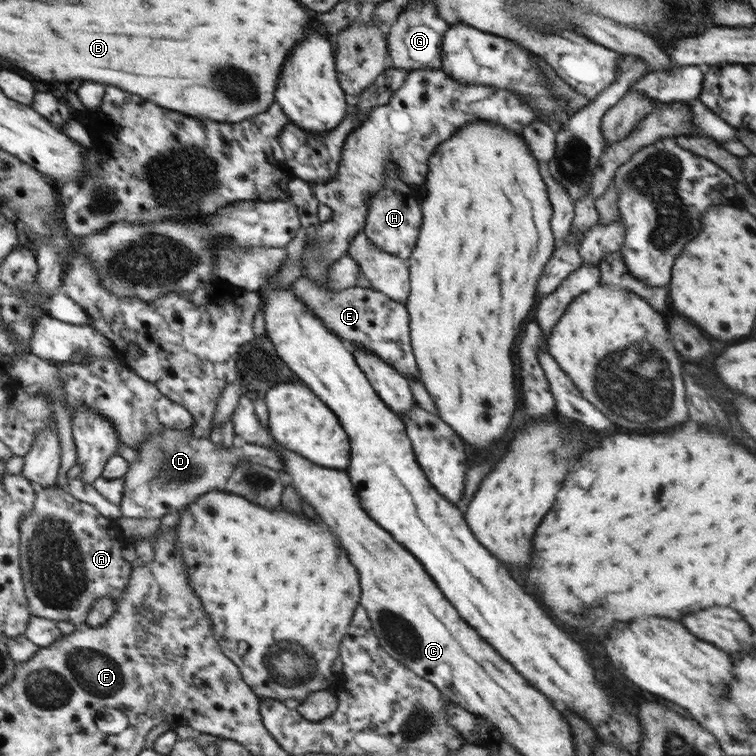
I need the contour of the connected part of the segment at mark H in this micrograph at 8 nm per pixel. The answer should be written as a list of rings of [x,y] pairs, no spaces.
[[[387,164],[387,178],[389,179],[385,185],[371,196],[370,206],[366,210],[367,222],[364,233],[380,250],[407,260],[413,254],[419,240],[423,221],[423,197],[417,185],[405,183],[401,179],[398,165]]]

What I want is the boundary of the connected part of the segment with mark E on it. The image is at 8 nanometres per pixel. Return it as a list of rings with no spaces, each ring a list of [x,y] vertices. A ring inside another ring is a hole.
[[[302,276],[292,288],[296,296],[312,307],[312,311],[324,319],[331,331],[344,340],[346,345],[362,345],[364,349],[386,360],[405,377],[418,379],[419,370],[412,354],[409,335],[409,314],[402,303],[395,302],[375,289],[356,286],[338,291],[338,294],[328,294],[324,285],[310,280],[308,276]]]

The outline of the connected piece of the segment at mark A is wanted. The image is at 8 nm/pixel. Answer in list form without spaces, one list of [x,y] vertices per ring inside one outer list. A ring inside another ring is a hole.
[[[60,486],[40,487],[36,508],[22,522],[23,573],[32,614],[85,626],[90,610],[100,599],[112,597],[120,604],[131,583],[134,565],[124,556],[127,534],[122,526],[100,512],[96,505],[80,500]]]

